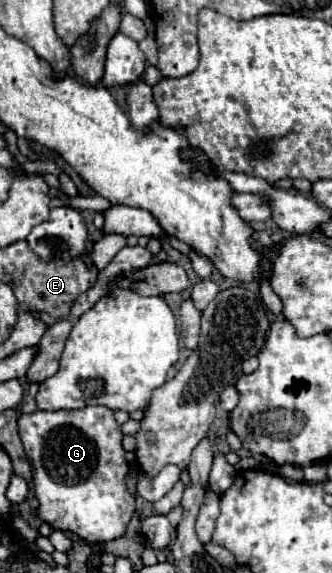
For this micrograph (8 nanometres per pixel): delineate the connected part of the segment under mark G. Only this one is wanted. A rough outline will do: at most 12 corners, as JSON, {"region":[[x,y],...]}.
{"region":[[108,407],[18,419],[38,517],[126,533],[136,497]]}

